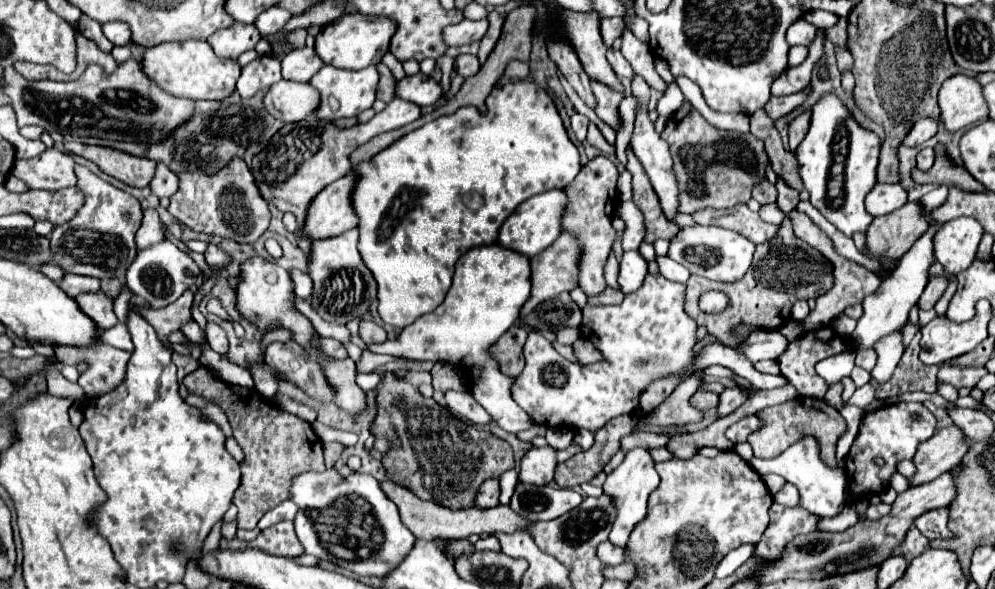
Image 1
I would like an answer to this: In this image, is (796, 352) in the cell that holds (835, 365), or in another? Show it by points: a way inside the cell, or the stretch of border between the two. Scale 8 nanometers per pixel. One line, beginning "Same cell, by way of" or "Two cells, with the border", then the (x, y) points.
Two cells, with the border (829, 385), (816, 372), (816, 364), (824, 358), (855, 349)

